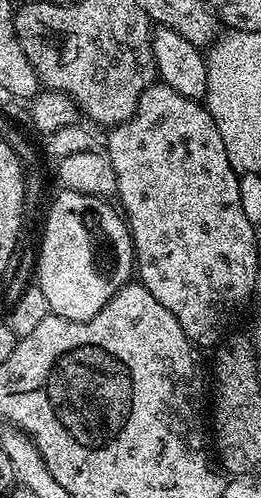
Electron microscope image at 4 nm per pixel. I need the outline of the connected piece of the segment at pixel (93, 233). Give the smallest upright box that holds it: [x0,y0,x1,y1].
[35,188,135,321]

